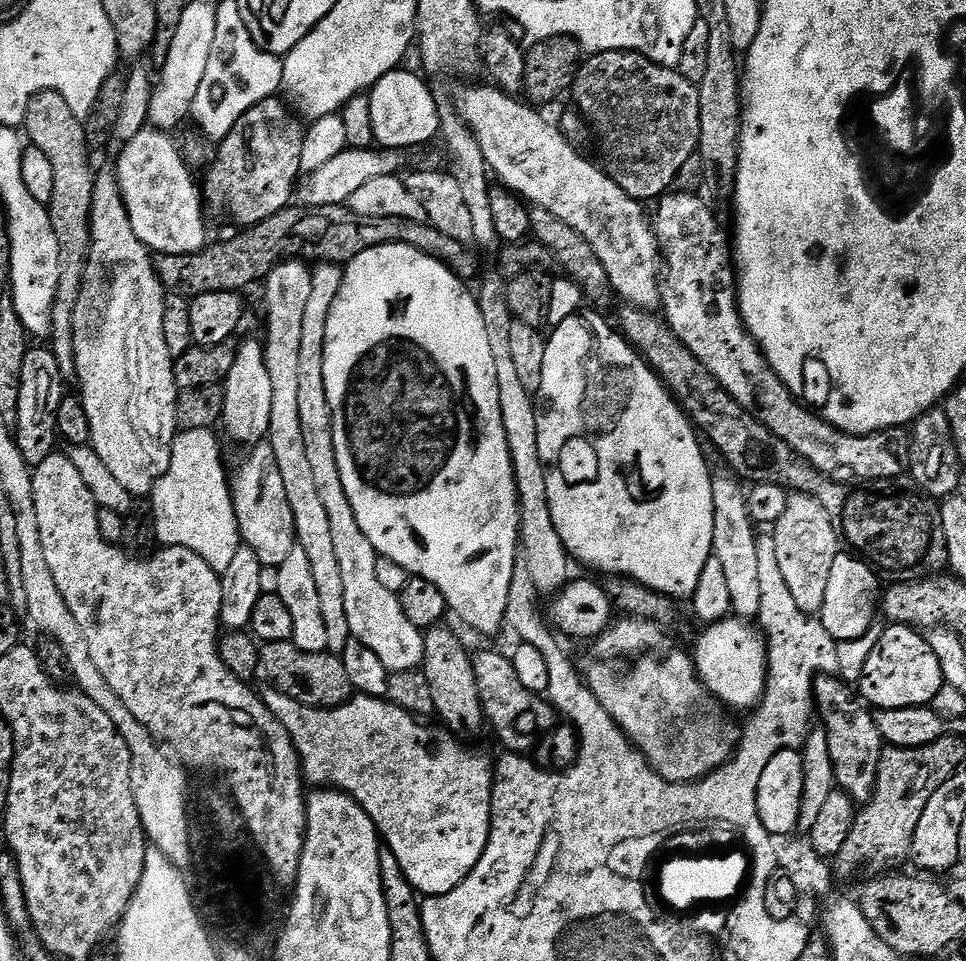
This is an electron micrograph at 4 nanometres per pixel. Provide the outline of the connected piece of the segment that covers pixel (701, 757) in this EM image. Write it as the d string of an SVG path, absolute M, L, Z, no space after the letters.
M672 652L665 658L664 664L652 654L637 659L629 672L619 672L611 668L609 661L597 659L597 664L586 668L586 683L589 690L606 706L606 714L614 718L614 722L628 736L629 742L648 759L648 765L663 780L675 784L691 784L703 780L716 769L727 763L740 744L741 725L734 721L724 721L725 709L719 700L705 688L696 673L696 666L691 655L684 652Z

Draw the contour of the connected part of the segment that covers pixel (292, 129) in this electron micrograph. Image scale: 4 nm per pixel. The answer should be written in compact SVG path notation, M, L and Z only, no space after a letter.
M283 99L258 102L238 118L227 138L219 141L220 149L215 149L214 159L207 165L204 184L202 180L203 199L240 224L236 226L260 224L289 207L302 176L305 131L305 125Z

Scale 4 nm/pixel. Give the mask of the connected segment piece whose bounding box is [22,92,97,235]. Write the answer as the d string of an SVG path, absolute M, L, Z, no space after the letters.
M39 92L28 104L23 131L37 148L39 155L54 166L54 194L47 204L54 234L76 232L76 228L92 228L92 199L97 173L88 165L90 149L81 117L70 110L66 98L57 92Z

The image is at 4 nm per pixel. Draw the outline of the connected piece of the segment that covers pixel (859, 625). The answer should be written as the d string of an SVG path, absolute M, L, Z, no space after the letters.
M843 554L834 558L834 567L830 569L830 578L826 581L826 600L822 602L818 619L837 642L862 638L871 624L878 620L878 601L882 596L880 586L882 580L877 569L867 560Z

